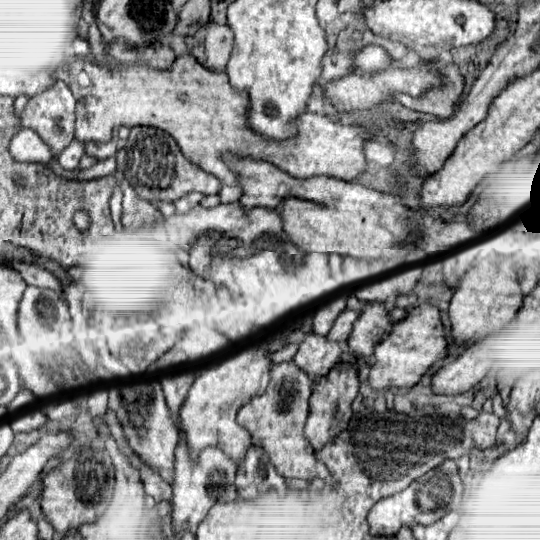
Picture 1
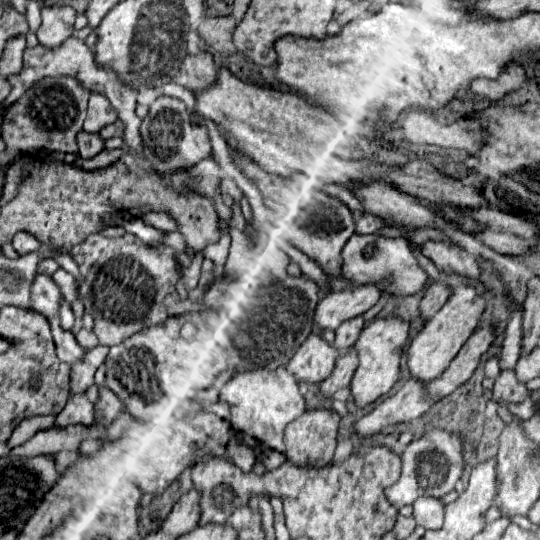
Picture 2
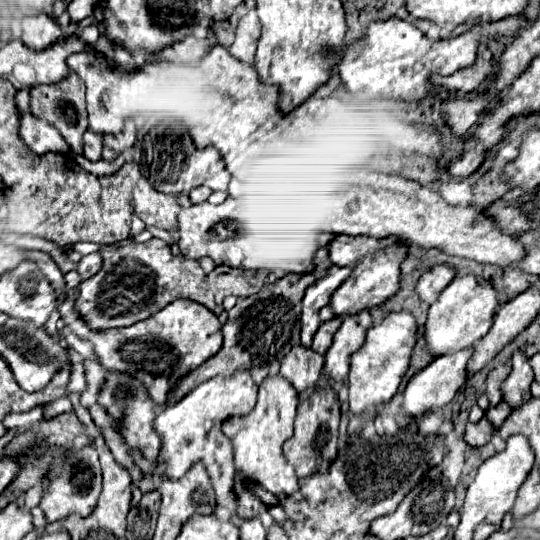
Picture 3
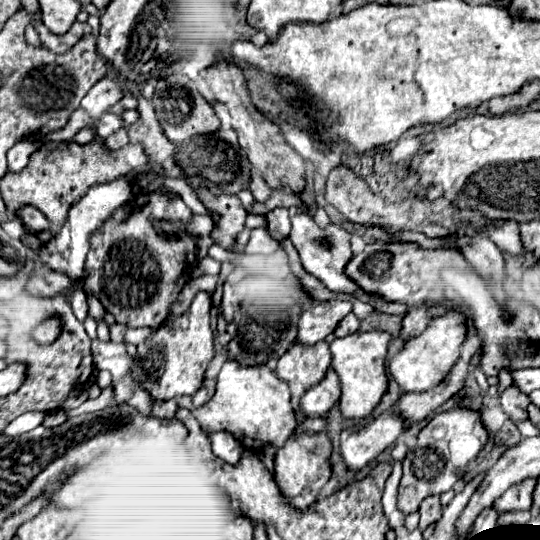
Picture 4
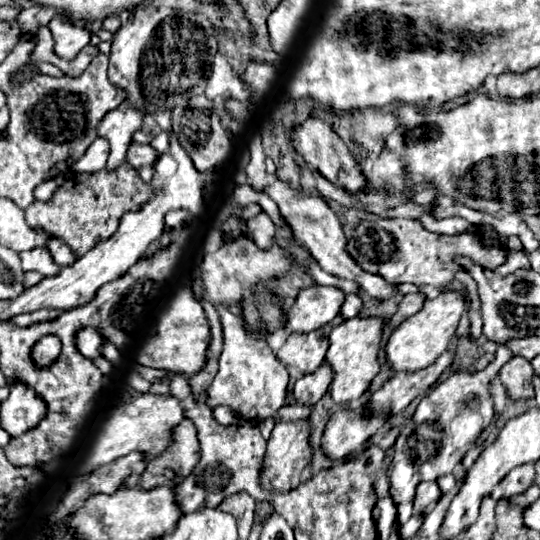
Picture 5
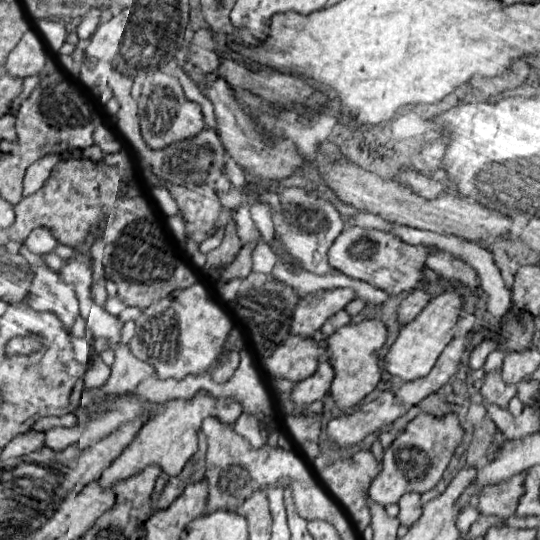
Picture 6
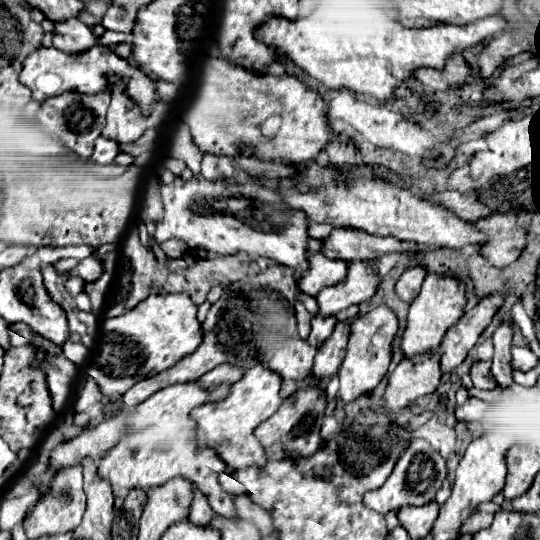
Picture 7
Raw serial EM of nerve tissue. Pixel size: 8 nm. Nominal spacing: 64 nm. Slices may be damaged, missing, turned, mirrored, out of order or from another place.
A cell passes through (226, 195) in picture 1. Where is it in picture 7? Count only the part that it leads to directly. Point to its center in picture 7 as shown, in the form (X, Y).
(213, 167)

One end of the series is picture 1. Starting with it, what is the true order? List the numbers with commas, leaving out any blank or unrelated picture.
1, 3, 7, 2, 6, 4, 5

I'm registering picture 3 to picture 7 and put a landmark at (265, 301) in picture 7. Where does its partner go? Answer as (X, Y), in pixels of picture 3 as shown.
(277, 306)

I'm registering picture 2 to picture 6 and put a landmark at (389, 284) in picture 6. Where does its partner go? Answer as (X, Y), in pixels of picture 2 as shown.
(403, 285)

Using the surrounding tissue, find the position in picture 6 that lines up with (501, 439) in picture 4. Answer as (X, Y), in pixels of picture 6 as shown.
(483, 437)

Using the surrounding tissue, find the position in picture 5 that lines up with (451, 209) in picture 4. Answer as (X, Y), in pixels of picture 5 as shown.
(454, 200)

